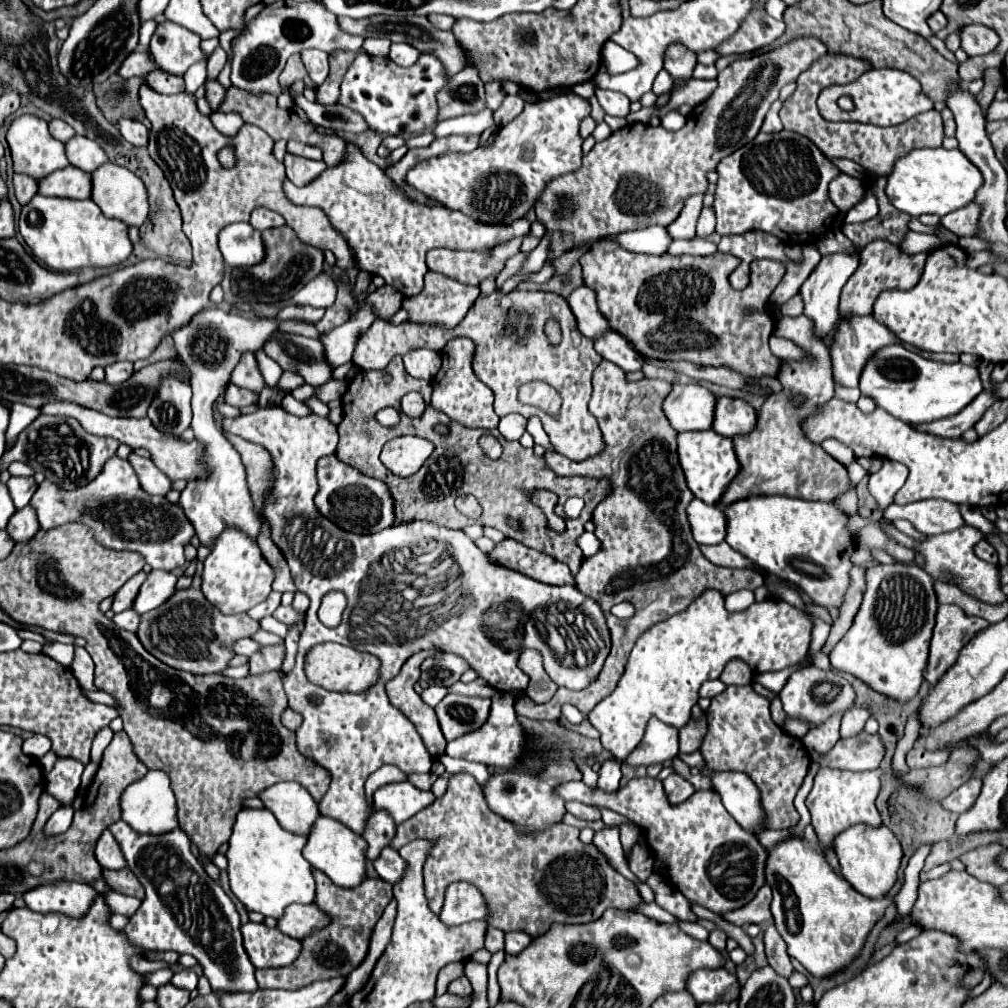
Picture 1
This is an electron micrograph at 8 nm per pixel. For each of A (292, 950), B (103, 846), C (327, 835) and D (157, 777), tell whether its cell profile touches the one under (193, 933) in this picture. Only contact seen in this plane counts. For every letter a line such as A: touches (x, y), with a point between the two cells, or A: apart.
A: touches (245, 949)
B: touches (118, 846)
C: apart
D: touches (145, 833)

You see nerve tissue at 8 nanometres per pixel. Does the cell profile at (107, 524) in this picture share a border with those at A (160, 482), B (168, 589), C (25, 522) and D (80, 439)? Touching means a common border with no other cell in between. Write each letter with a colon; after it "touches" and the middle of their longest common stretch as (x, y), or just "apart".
A: touches (140, 484)
B: touches (161, 569)
C: touches (36, 515)
D: touches (84, 484)

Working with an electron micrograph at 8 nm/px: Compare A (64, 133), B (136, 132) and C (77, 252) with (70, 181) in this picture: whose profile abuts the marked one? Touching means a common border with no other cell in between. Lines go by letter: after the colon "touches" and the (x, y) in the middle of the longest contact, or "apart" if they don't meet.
A: apart
B: apart
C: touches (63, 197)

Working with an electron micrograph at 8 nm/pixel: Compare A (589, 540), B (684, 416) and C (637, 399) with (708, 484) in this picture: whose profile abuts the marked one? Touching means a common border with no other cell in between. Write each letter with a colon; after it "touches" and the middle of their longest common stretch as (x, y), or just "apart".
A: apart
B: touches (694, 430)
C: touches (681, 467)

